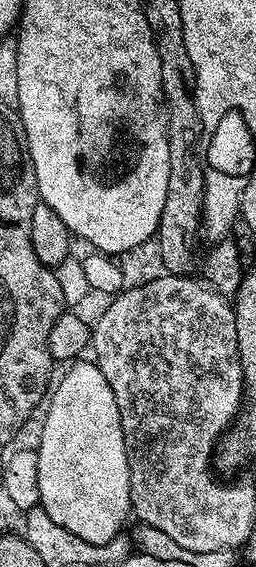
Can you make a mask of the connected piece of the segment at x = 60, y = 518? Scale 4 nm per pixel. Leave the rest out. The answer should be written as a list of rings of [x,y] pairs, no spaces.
[[[78,360],[66,368],[69,370],[65,378],[52,386],[44,406],[45,422],[41,425],[41,442],[35,445],[38,502],[40,509],[47,511],[47,515],[51,515],[52,521],[59,523],[63,531],[71,531],[71,535],[83,539],[83,543],[106,545],[111,543],[111,539],[122,536],[124,529],[121,528],[125,520],[131,517],[131,475],[115,391],[111,391],[97,364],[85,360]]]

